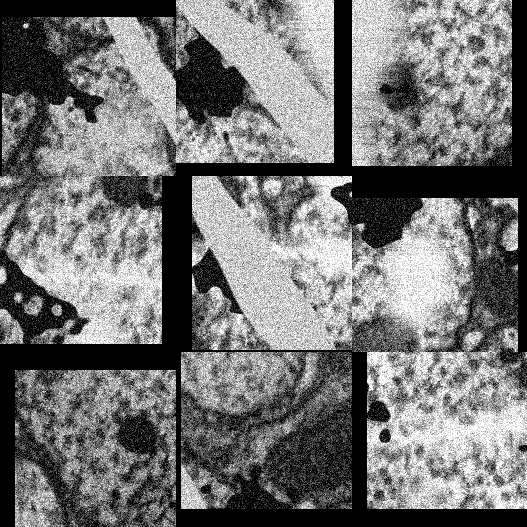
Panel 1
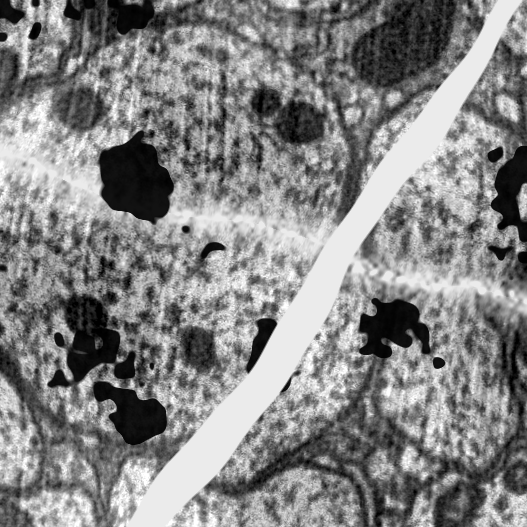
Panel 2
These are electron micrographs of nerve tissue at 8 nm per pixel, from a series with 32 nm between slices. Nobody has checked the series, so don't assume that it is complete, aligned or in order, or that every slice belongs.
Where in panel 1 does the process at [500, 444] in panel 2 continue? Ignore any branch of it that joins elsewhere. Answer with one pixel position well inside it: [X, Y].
[101, 143]

